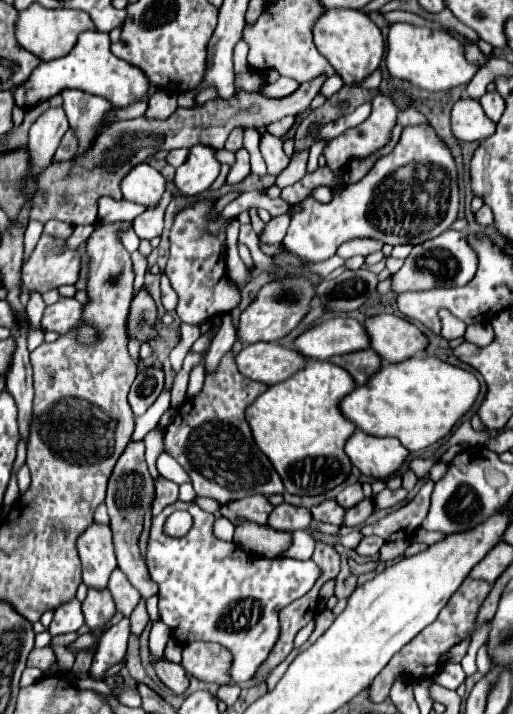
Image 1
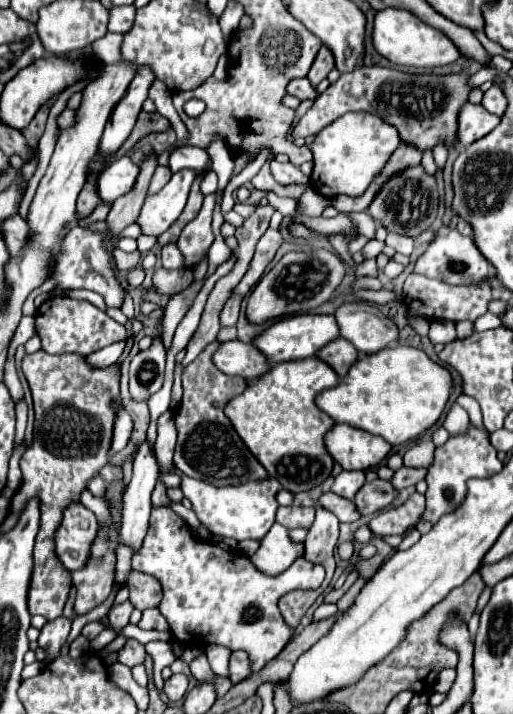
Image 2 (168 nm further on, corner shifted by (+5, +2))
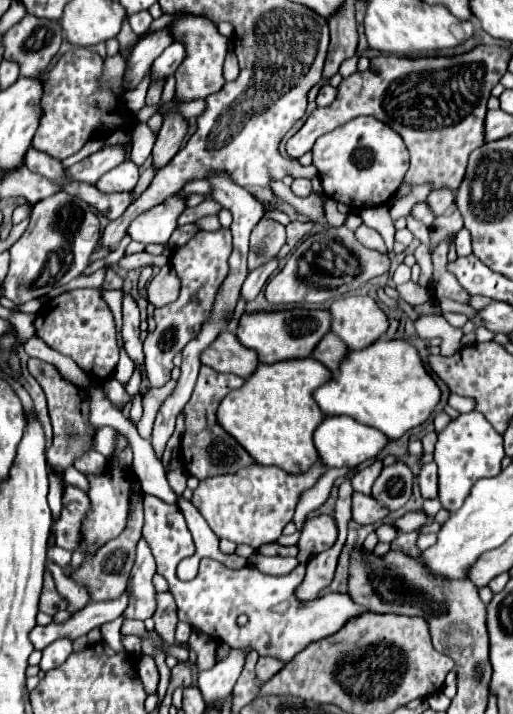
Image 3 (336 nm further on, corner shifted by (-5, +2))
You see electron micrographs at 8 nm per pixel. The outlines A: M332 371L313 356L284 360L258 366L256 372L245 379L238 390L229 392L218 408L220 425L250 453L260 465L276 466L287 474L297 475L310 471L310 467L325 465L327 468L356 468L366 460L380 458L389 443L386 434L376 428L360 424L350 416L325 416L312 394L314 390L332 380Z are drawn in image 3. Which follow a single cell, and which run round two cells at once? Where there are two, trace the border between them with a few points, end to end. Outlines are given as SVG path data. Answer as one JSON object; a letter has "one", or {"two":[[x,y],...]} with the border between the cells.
{"A":{"two":[[325,416],[313,432],[312,437],[312,441],[323,464]]}}

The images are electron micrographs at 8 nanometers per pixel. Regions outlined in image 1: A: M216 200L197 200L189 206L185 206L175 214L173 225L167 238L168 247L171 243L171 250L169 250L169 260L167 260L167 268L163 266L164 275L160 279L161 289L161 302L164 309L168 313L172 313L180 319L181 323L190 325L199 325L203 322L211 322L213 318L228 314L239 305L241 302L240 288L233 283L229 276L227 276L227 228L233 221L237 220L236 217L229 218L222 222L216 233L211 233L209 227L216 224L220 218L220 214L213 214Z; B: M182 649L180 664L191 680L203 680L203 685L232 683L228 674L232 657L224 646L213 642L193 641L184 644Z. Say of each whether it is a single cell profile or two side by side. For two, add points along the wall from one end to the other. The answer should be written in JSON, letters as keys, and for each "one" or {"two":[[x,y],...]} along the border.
{"A":{"two":[[164,274],[176,293],[177,302],[174,314]]},"B":"one"}

